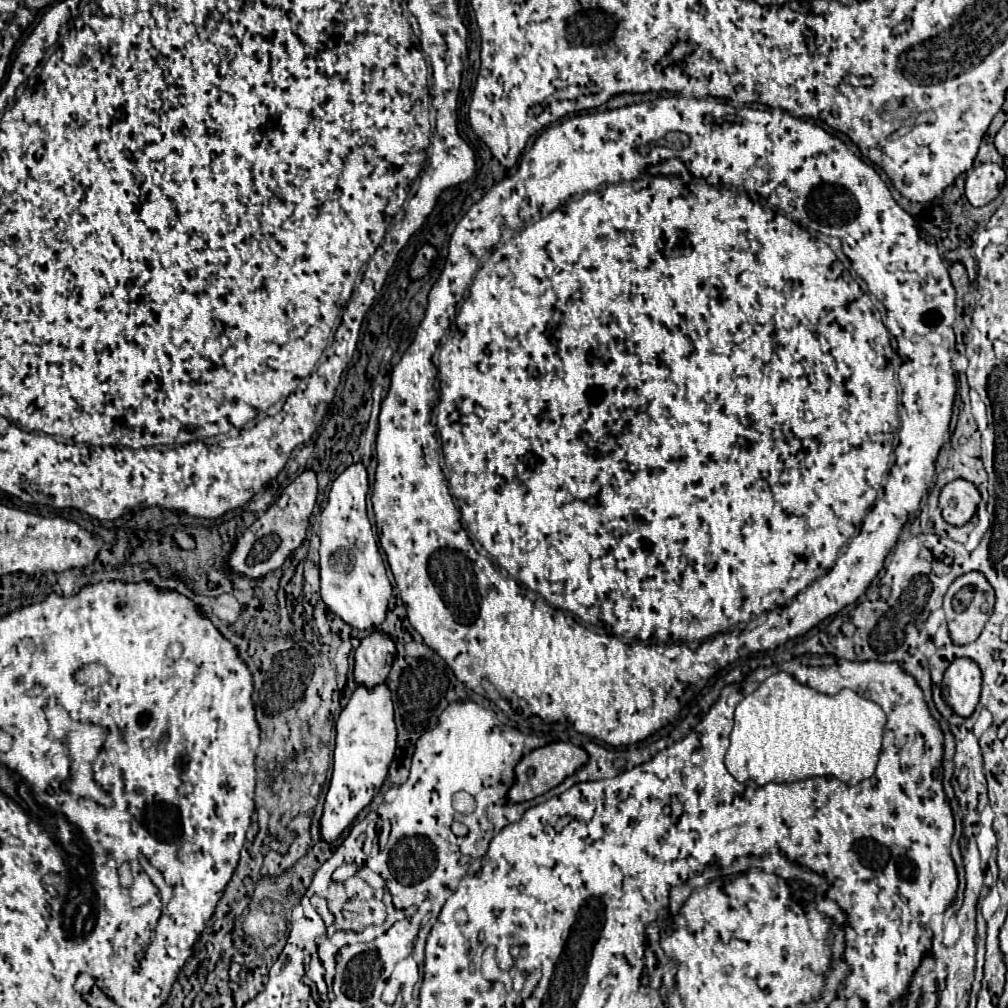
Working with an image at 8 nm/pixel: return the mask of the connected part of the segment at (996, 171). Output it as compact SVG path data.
M980 164L966 178L966 198L972 206L986 206L992 202L1006 180L1006 172L998 164Z

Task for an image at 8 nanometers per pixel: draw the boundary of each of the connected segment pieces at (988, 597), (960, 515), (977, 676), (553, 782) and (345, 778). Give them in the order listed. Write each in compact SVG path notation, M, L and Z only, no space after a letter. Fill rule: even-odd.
M972 570L956 578L944 596L944 612L946 612L946 622L952 640L956 644L974 642L980 636L984 624L988 622L994 610L994 602L996 602L994 588L990 586L990 582L986 582L986 576L982 572ZM962 586L976 586L976 594L964 612L954 612L952 598Z
M964 478L948 482L940 492L942 516L952 526L966 524L976 514L978 504L980 504L978 488Z
M956 658L942 680L944 700L960 714L970 716L980 698L982 670L970 658Z
M552 742L542 748L536 748L530 754L526 754L526 758L522 758L522 762L518 762L516 784L508 792L508 800L510 802L532 800L532 798L548 792L550 788L558 786L560 782L564 782L568 776L574 776L586 762L588 762L588 752L582 746L576 746L574 742Z
M378 684L374 686L374 690L358 686L336 720L336 748L332 768L334 772L324 802L324 814L320 818L322 836L326 842L334 842L342 834L342 830L352 824L358 812L366 808L378 794L394 760L396 738L398 732L394 722L390 688L386 684Z

